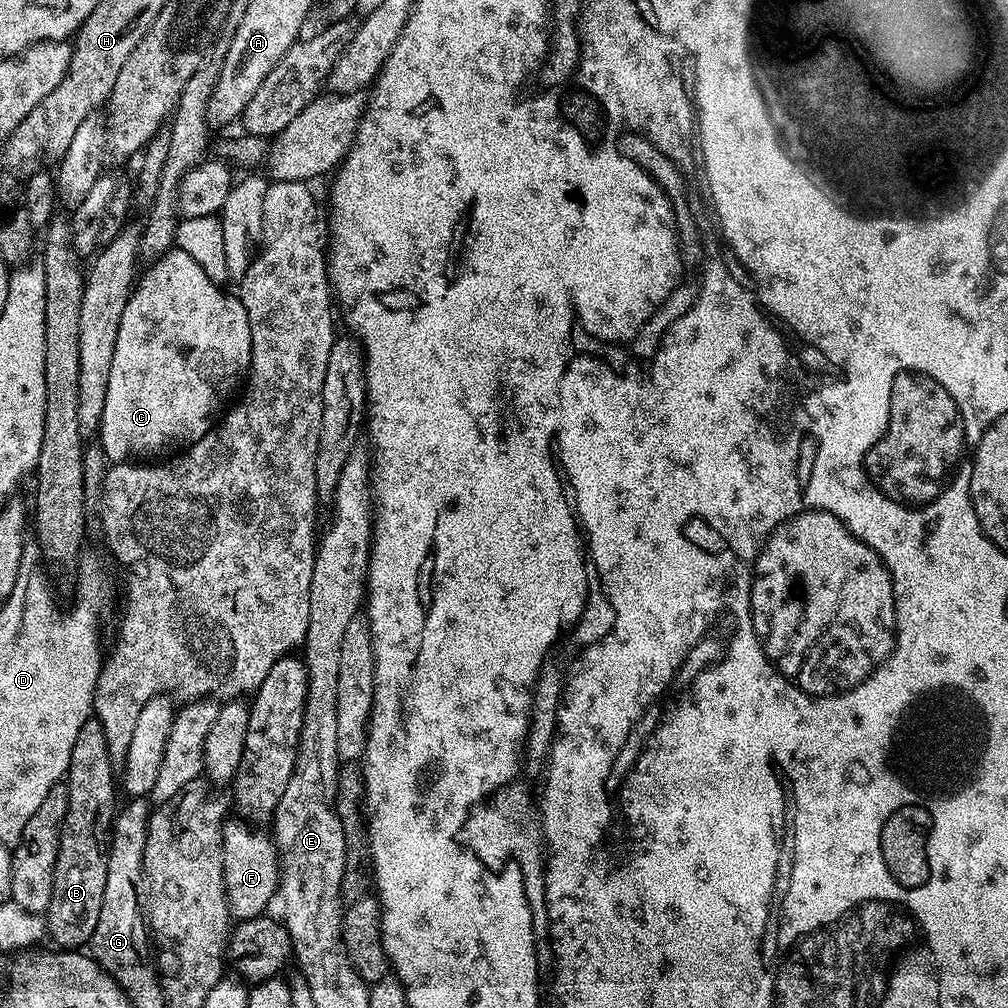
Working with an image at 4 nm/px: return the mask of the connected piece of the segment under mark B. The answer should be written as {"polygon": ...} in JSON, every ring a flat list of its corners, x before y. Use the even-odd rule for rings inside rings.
{"polygon":[[89,718,82,726,82,730,78,730,78,738,74,741,74,750,70,750,70,766,68,767,68,775,66,783,68,785,68,805,66,806,66,818,60,827,60,841,58,842,58,858,54,862,54,894,50,898,50,906,46,913,46,932,57,949,60,950,80,950,85,946,91,945,92,935,94,934,94,926,98,926,98,914,102,914,102,894,106,894,106,866,108,865,108,841,112,831,112,821,118,811,118,803,116,804,116,788,118,792,118,780,114,777,114,769,110,762,110,750,106,750,106,730,102,730,99,720]]}

